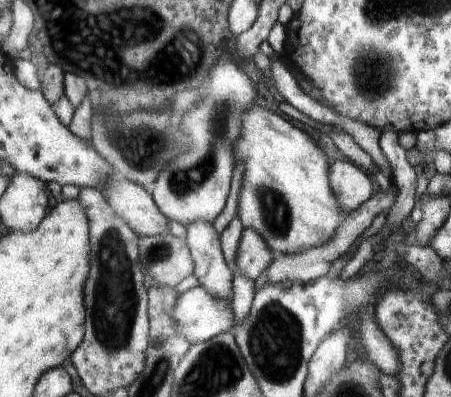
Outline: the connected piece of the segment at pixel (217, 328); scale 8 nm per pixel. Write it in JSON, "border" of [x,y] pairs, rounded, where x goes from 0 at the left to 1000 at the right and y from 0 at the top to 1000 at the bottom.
{"border":[[[443,718],[399,741],[381,796],[395,841],[417,851],[421,866],[466,859],[521,819],[521,788],[506,761],[475,751]]]}

